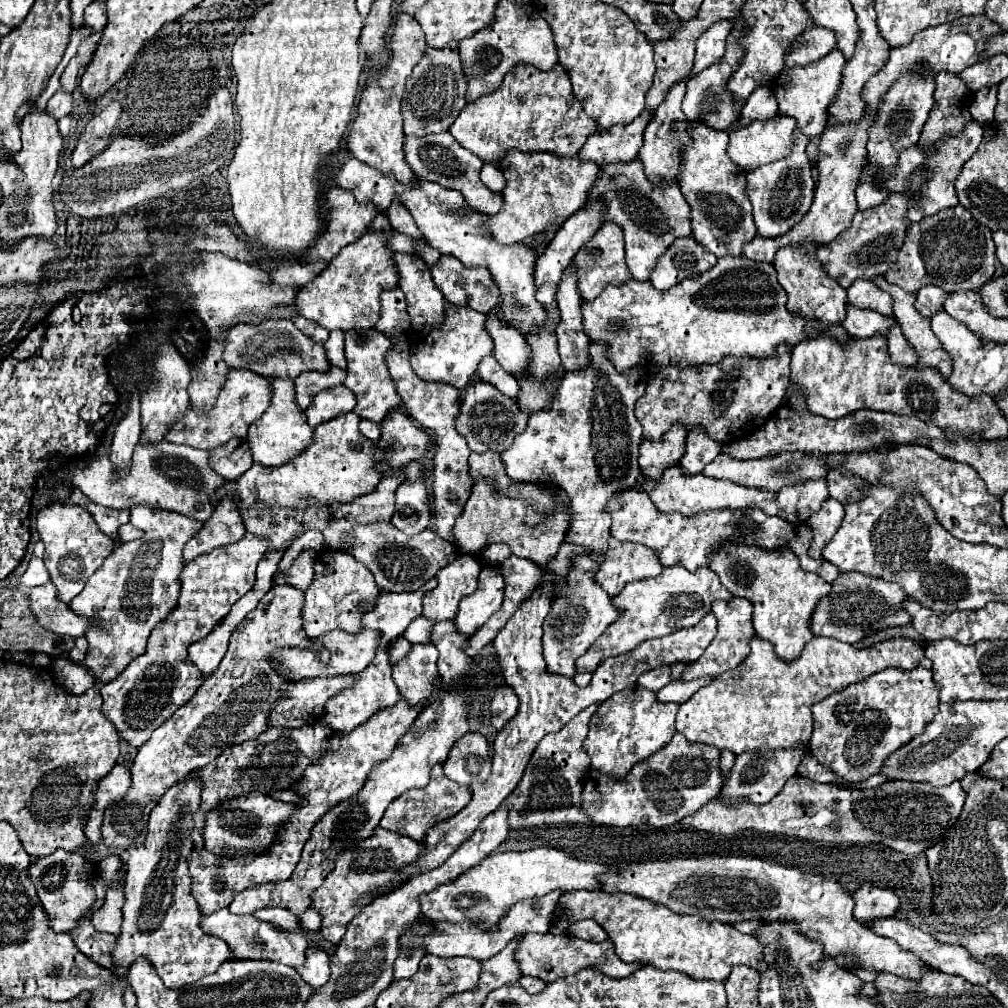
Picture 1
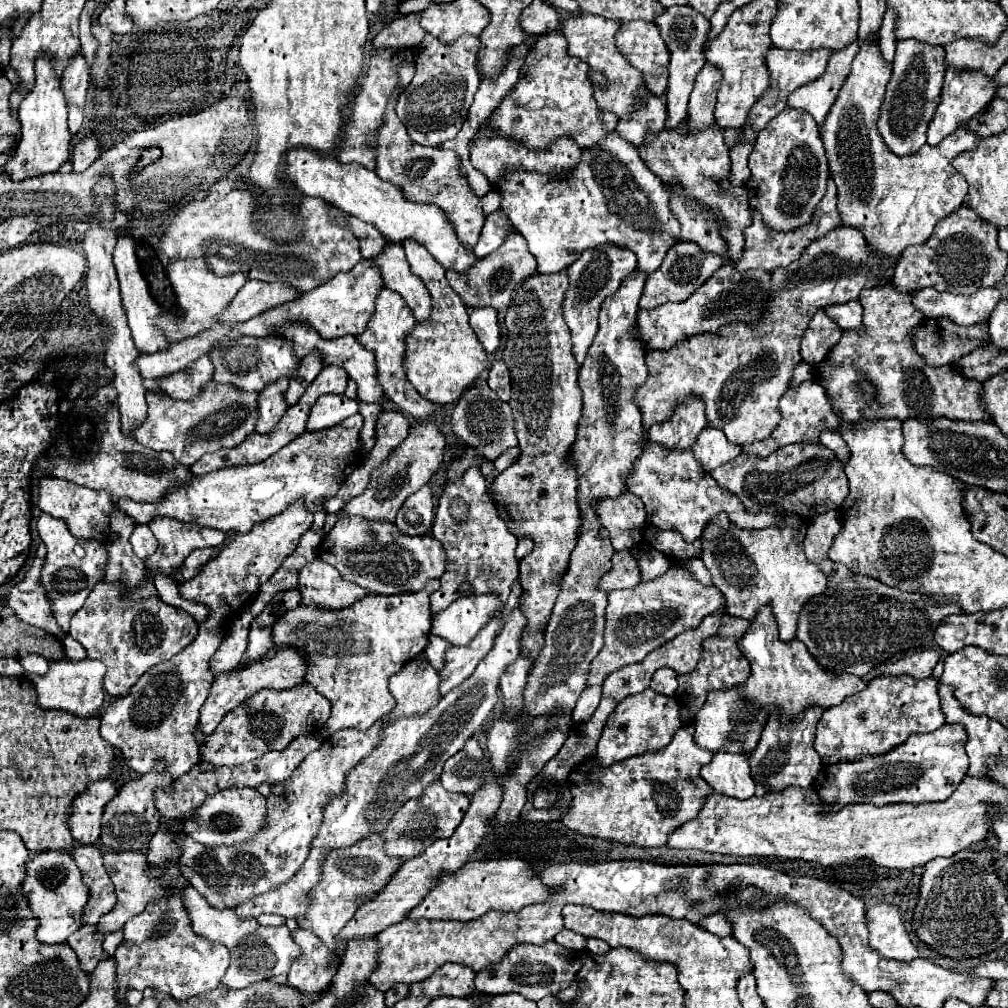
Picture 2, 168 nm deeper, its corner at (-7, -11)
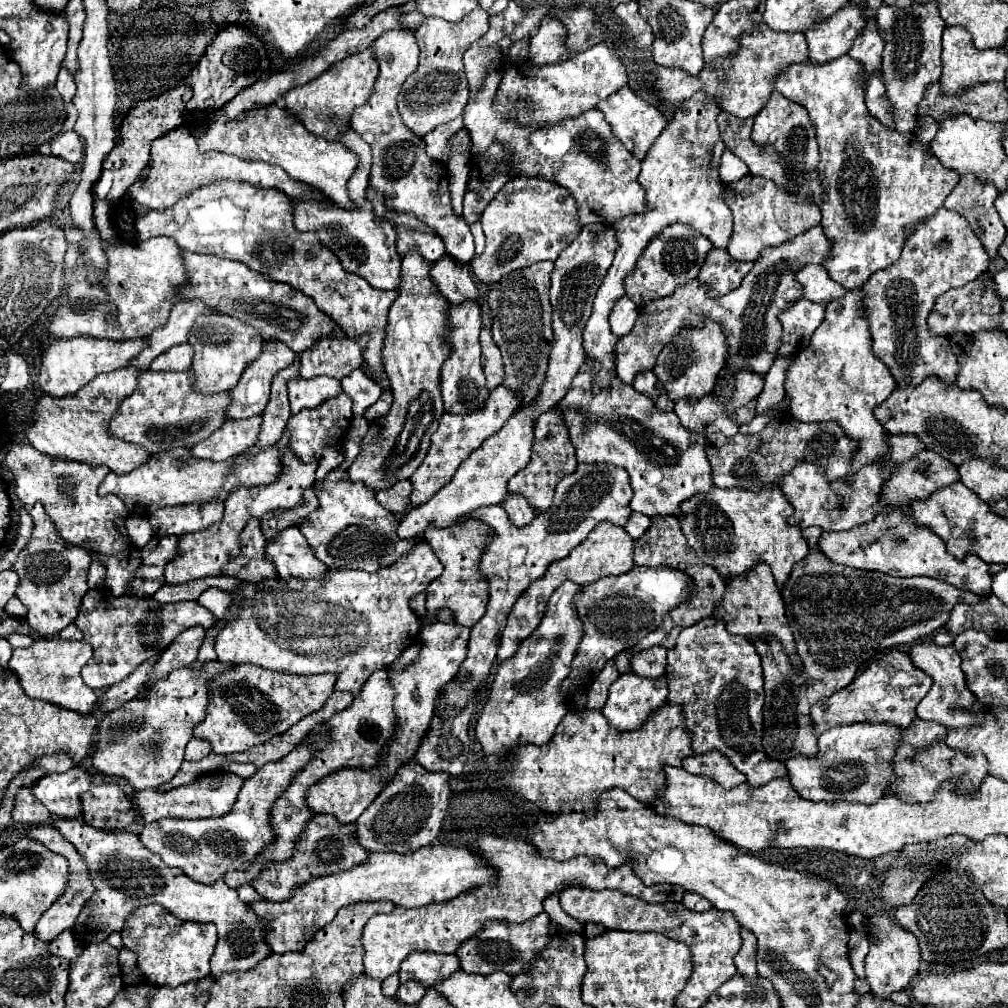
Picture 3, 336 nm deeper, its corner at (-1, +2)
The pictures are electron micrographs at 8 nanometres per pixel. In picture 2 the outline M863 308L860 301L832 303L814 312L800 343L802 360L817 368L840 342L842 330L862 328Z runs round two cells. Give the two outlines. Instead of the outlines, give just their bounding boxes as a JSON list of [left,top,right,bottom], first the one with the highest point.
[[824,301,863,330],[800,308,842,368]]

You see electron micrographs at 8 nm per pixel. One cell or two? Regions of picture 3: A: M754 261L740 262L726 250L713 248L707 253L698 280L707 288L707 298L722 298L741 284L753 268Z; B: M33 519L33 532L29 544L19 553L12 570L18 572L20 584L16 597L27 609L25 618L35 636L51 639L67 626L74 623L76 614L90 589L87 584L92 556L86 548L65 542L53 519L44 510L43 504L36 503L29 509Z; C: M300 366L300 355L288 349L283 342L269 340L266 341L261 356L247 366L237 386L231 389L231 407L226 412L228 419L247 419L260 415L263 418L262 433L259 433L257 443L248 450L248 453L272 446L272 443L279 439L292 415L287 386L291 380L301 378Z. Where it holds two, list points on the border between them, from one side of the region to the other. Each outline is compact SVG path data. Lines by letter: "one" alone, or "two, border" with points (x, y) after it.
A: one
B: one
C: two, border (296, 355), (291, 363), (272, 378), (269, 399), (259, 414)

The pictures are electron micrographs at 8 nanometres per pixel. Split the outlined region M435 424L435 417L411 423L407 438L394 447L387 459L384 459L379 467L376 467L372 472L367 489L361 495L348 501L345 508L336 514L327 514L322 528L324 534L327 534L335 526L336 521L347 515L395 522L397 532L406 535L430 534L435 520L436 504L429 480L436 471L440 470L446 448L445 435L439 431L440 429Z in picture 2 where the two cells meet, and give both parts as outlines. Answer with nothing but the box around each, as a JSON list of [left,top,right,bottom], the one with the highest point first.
[[322,417,446,534],[394,484,436,536]]

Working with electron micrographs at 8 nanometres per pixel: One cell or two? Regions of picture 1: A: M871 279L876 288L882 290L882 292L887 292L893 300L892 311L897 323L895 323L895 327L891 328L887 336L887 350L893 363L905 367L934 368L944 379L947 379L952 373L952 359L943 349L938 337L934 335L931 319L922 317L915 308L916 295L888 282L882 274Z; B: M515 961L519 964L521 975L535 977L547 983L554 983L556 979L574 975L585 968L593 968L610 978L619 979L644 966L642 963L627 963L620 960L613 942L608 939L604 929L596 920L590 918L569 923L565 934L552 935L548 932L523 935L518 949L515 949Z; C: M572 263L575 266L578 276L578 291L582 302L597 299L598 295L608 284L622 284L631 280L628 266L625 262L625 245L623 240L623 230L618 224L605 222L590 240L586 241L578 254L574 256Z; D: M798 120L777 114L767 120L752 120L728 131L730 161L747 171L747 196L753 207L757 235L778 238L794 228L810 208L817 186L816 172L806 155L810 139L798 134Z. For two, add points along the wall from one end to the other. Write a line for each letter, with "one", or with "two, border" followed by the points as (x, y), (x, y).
A: two, border (898, 323), (903, 337), (917, 355), (915, 365)
B: two, border (567, 933), (580, 939), (591, 941), (607, 939)
C: one
D: two, border (797, 134), (794, 136), (794, 141), (787, 156), (747, 171)

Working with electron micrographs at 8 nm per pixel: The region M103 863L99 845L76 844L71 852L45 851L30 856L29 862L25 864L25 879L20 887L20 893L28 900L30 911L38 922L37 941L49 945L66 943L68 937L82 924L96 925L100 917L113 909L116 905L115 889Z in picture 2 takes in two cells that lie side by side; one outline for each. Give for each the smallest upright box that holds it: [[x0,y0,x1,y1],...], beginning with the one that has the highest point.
[[69,844,116,925],[20,851,89,943]]

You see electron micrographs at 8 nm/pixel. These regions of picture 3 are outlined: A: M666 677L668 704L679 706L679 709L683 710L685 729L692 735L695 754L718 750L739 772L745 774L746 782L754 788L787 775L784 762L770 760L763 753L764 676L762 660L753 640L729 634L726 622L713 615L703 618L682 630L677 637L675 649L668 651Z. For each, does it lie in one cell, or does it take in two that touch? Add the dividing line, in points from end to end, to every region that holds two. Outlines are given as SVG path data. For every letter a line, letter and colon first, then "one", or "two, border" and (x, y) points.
A: one

